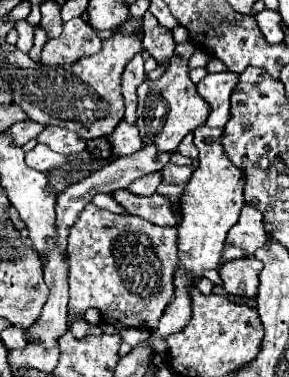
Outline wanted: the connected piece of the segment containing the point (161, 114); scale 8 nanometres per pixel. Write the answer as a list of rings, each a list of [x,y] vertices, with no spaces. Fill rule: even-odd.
[[[185,41],[175,47],[173,57],[169,59],[169,69],[157,79],[157,81],[143,81],[137,87],[139,95],[139,107],[137,107],[137,127],[141,131],[141,139],[145,145],[157,143],[161,151],[177,151],[181,139],[203,125],[209,117],[209,105],[205,99],[197,93],[197,85],[189,79],[189,67],[187,61],[195,53],[195,45]]]

